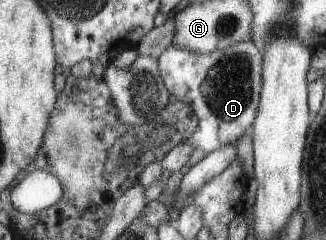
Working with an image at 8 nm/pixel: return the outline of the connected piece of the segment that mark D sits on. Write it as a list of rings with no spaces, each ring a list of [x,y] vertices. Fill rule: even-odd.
[[[252,41],[198,55],[171,43],[157,58],[169,95],[189,105],[197,118],[193,134],[181,143],[211,152],[229,145],[252,129],[263,78],[263,52]]]

